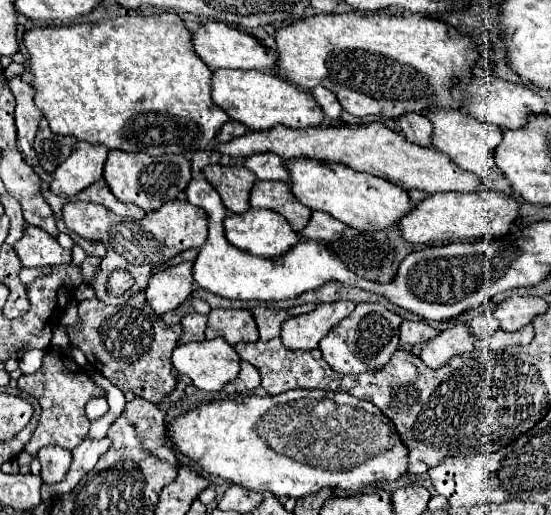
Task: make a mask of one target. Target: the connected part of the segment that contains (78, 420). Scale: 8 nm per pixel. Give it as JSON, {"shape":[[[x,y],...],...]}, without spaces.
{"shape":[[[54,349],[46,353],[40,371],[36,371],[32,375],[22,375],[18,379],[18,389],[36,397],[42,407],[38,427],[26,445],[26,451],[30,455],[36,455],[38,449],[46,447],[46,445],[60,445],[60,447],[72,451],[80,443],[80,439],[86,437],[86,433],[90,429],[90,423],[84,413],[84,405],[92,397],[104,395],[104,391],[100,387],[96,387],[94,381],[66,353],[54,351]]]}

